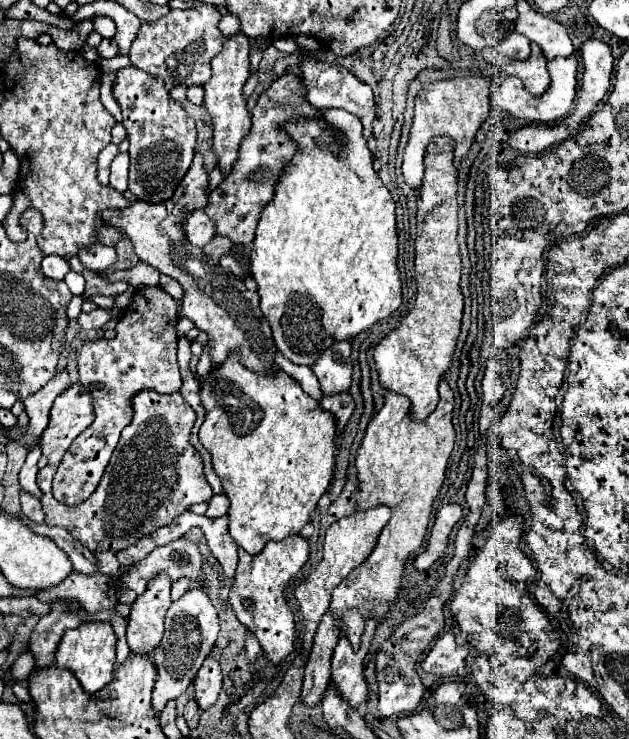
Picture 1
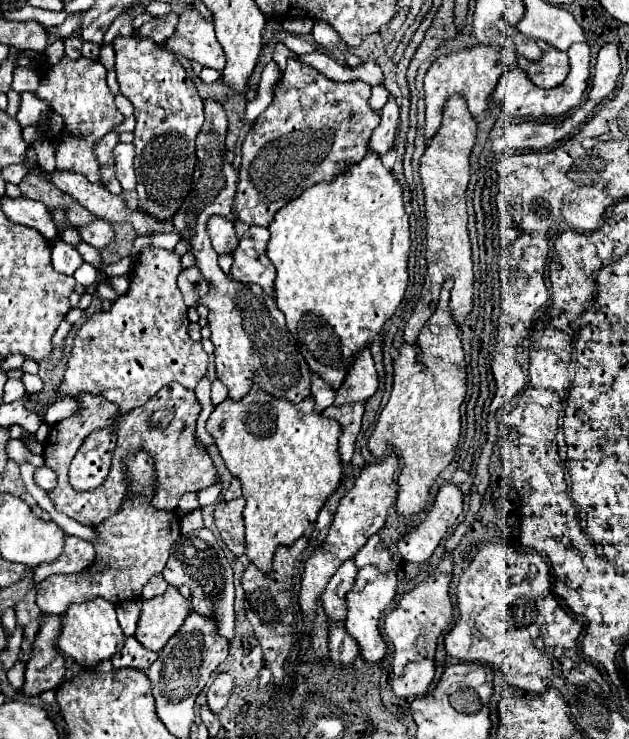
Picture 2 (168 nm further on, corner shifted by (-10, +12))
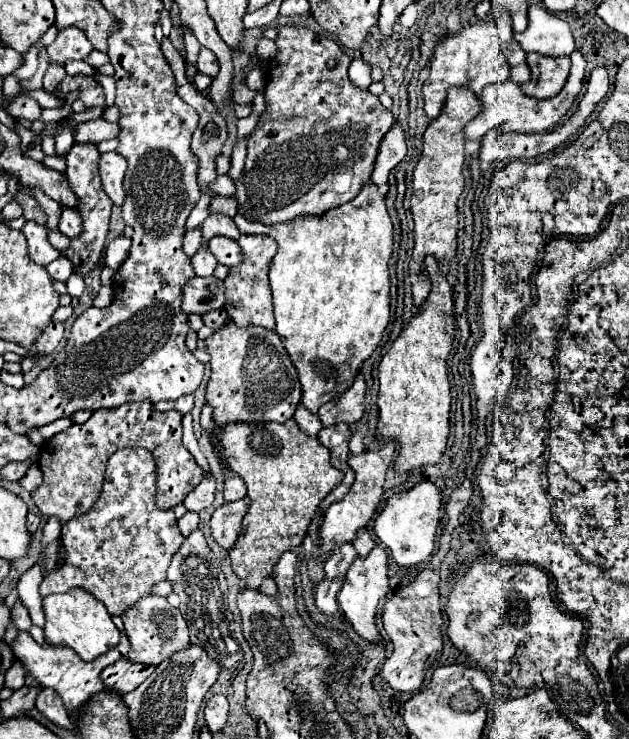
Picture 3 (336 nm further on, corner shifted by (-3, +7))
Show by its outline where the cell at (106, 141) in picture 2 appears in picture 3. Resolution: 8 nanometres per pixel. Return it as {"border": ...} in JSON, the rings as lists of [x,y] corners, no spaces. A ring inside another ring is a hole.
{"border":[[[75,143],[71,147],[71,151],[67,153],[67,179],[69,185],[73,187],[73,191],[77,193],[79,199],[79,213],[83,219],[83,233],[81,237],[75,237],[71,241],[71,247],[65,251],[65,257],[71,259],[75,273],[79,275],[87,275],[99,261],[101,251],[103,251],[103,243],[107,237],[107,229],[109,229],[109,215],[111,215],[111,207],[113,201],[109,201],[107,193],[101,187],[101,177],[99,177],[99,149],[93,143]]]}

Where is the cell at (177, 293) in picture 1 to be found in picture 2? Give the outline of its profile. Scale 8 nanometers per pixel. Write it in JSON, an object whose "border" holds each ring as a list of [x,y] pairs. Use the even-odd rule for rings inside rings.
{"border":[[[192,266],[186,268],[180,276],[178,276],[178,286],[184,294],[184,302],[186,306],[196,306],[196,300],[200,300],[202,296],[206,296],[210,292],[210,284],[206,284],[200,268]]]}

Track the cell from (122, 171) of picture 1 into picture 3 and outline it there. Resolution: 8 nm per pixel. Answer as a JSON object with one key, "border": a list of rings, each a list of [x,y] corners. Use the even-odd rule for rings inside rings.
{"border":[[[109,151],[101,155],[99,161],[101,185],[115,205],[123,205],[125,201],[125,189],[123,189],[125,171],[127,171],[127,161],[117,151]]]}

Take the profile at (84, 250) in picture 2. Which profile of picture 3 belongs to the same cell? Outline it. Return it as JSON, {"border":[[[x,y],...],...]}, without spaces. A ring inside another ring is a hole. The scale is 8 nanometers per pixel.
{"border":[[[49,231],[49,241],[63,253],[63,251],[67,251],[69,247],[69,243],[71,243],[71,239],[69,237],[65,237],[63,233],[59,233],[59,231]]]}

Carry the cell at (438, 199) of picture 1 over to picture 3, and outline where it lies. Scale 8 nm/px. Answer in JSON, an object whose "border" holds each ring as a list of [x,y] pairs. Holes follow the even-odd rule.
{"border":[[[453,87],[447,91],[447,99],[443,105],[441,115],[429,123],[427,131],[423,133],[423,155],[413,171],[413,197],[411,197],[411,213],[415,221],[415,247],[409,263],[409,275],[413,283],[413,305],[419,313],[423,301],[427,301],[431,291],[429,273],[425,269],[425,257],[433,255],[439,263],[447,261],[451,263],[457,255],[457,201],[463,191],[465,179],[463,179],[463,161],[465,161],[465,125],[481,111],[479,97],[465,89],[465,87]]]}

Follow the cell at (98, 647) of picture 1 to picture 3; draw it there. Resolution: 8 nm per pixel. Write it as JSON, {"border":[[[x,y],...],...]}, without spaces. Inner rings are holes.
{"border":[[[71,589],[69,593],[51,595],[49,599],[43,599],[43,611],[47,619],[43,627],[45,641],[53,647],[73,649],[83,661],[93,661],[109,649],[115,649],[119,643],[119,629],[111,621],[111,615],[107,613],[105,605],[83,589]]]}

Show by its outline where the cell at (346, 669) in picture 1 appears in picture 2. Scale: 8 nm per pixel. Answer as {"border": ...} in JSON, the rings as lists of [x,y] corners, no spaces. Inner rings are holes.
{"border":[[[360,568],[356,582],[352,590],[346,594],[346,628],[350,636],[356,638],[360,644],[360,656],[368,662],[380,662],[386,654],[386,642],[382,640],[378,632],[378,620],[382,618],[382,612],[388,608],[388,604],[394,600],[396,594],[396,574],[394,572],[380,572],[378,568]]]}

